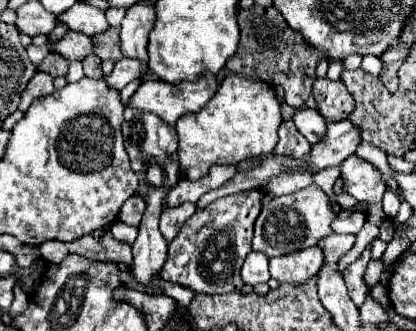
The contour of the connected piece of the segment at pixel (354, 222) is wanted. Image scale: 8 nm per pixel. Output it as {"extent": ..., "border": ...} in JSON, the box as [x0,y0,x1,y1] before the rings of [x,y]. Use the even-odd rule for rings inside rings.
{"extent":[333,212,365,234],"border":[[[355,212],[351,214],[349,218],[343,218],[343,222],[333,222],[333,232],[351,232],[351,234],[357,234],[365,222],[365,214],[363,212]]]}

